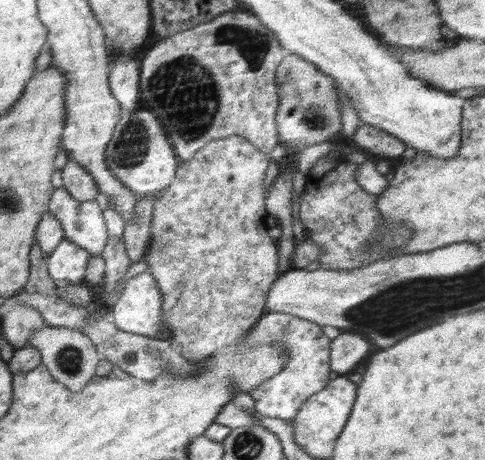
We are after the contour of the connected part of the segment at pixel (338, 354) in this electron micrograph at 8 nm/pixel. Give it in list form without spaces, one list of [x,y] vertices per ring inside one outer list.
[[[341,331],[340,335],[330,342],[330,370],[343,375],[347,370],[355,368],[355,364],[359,364],[367,356],[369,342],[361,335]]]

